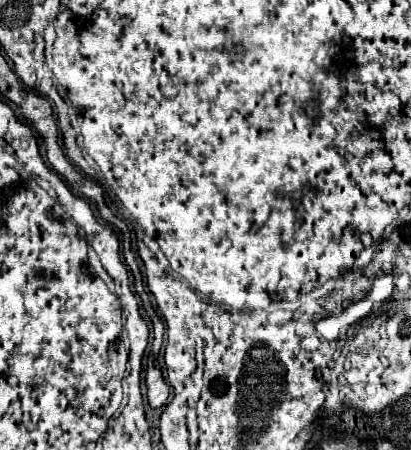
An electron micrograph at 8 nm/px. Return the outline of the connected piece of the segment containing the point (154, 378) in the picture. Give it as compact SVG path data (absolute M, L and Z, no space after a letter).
M149 365L145 371L145 385L147 385L147 399L153 409L163 407L169 397L167 383L161 373L161 365Z

